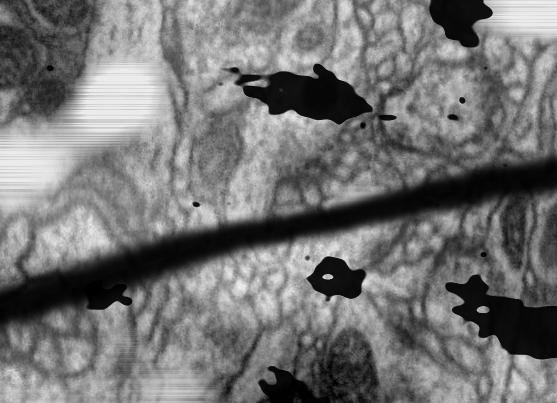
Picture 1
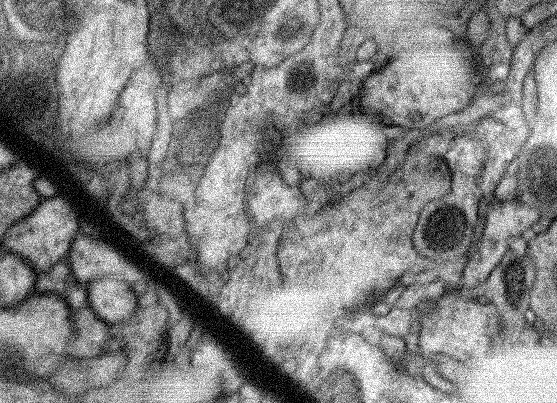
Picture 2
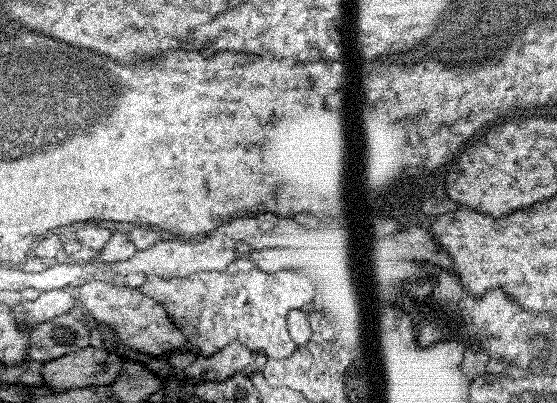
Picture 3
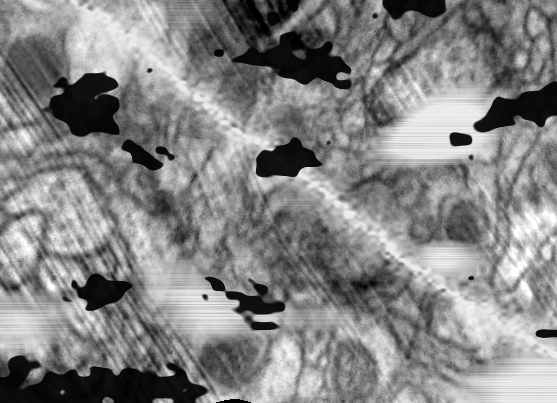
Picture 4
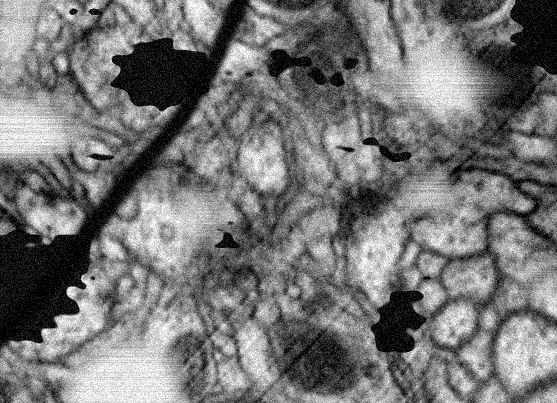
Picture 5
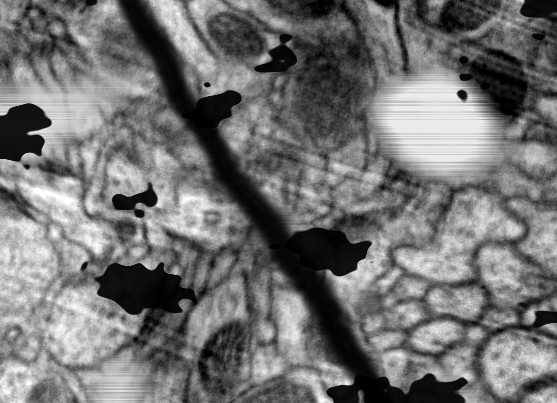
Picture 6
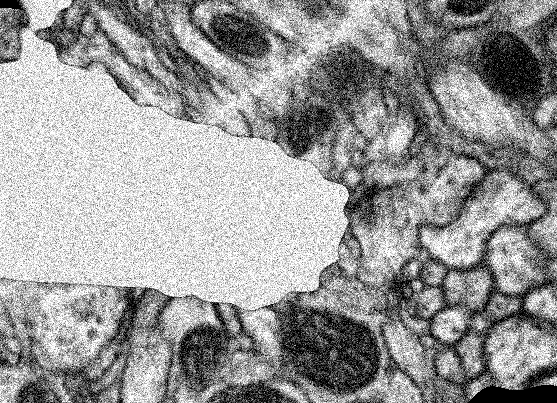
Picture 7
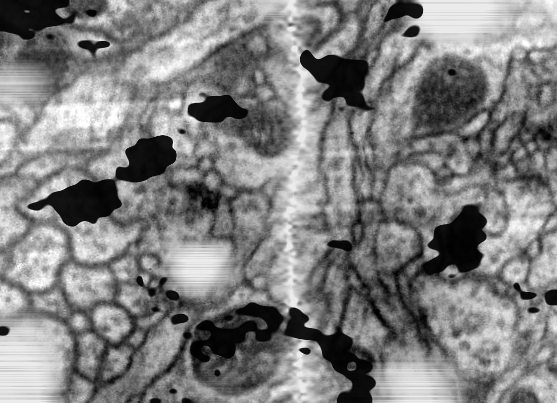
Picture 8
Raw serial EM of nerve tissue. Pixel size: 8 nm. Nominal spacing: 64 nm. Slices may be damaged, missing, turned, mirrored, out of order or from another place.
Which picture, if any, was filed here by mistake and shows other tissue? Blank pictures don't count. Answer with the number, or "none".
3

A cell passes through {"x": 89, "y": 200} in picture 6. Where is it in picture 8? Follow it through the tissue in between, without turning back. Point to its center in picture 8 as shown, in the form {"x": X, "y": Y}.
{"x": 456, "y": 159}

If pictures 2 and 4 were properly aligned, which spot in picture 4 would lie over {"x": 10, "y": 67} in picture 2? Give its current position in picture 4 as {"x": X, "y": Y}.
{"x": 18, "y": 34}

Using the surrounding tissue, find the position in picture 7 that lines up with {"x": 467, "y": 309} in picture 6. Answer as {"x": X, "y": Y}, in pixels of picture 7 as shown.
{"x": 478, "y": 293}

